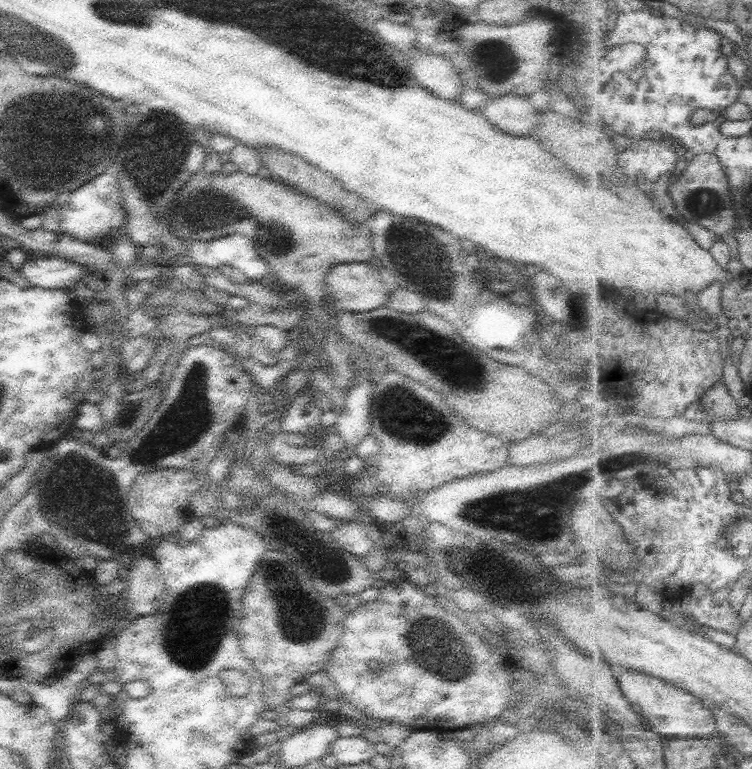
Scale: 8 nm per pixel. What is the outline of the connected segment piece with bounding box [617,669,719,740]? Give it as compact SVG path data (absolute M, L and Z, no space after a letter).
M618 669L617 675L625 696L636 712L648 719L654 732L663 735L667 740L671 738L708 739L719 732L719 724L714 710L707 712L703 700L698 696L661 678L642 672Z

